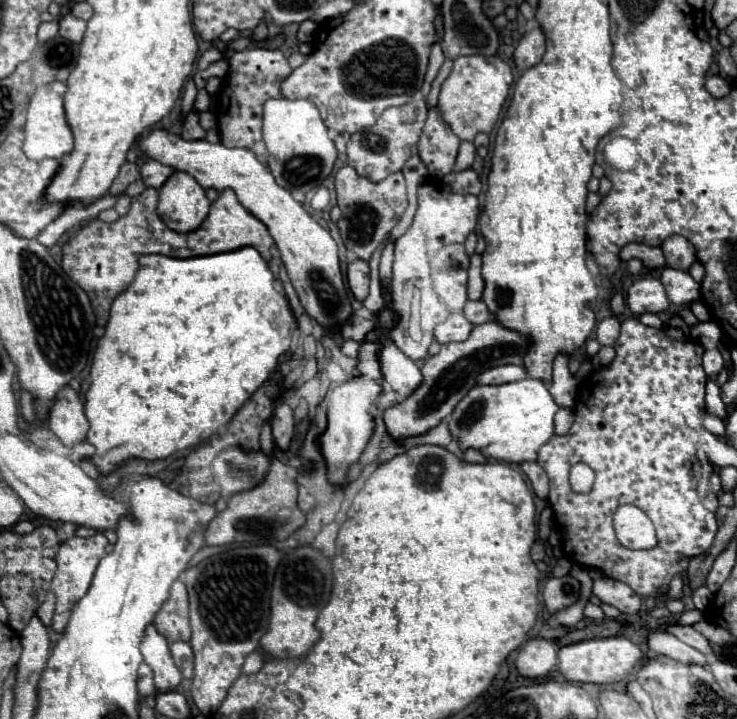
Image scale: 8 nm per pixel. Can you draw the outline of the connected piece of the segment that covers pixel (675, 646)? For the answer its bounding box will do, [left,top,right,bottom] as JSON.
[648,625,706,665]

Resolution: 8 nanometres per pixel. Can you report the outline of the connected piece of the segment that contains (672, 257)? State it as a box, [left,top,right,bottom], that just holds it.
[662,235,696,271]

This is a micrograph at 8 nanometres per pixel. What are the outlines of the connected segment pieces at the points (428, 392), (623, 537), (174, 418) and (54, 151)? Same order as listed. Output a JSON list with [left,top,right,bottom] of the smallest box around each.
[[384,321,530,441],[614,505,658,549],[86,247,296,473],[24,81,74,161]]

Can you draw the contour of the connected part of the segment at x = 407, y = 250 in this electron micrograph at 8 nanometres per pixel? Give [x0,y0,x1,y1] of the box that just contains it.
[390,181,478,361]

